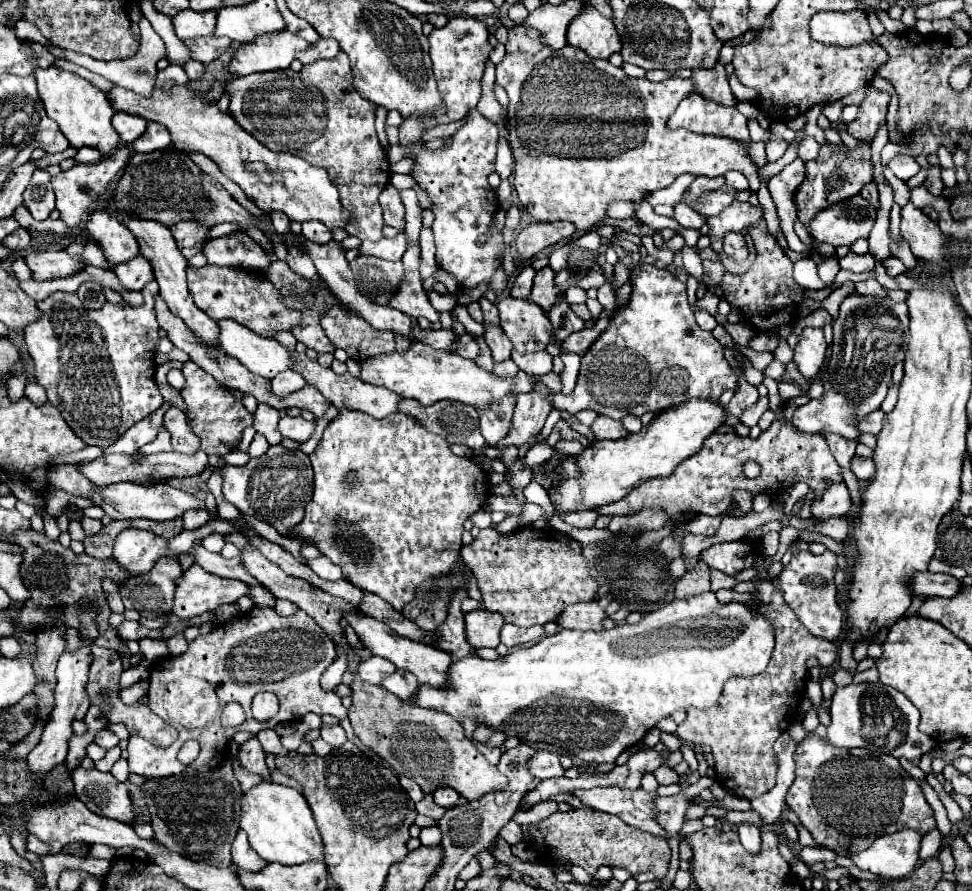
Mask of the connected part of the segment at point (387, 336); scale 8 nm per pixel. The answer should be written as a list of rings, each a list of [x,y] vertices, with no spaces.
[[[333,307],[325,313],[321,317],[321,325],[331,343],[357,361],[391,353],[395,349],[391,331],[377,331],[363,317],[347,313],[343,307]]]

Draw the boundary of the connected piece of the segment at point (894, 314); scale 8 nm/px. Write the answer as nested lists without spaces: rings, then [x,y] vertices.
[[[851,295],[841,303],[839,317],[833,321],[833,353],[831,353],[831,363],[829,371],[823,377],[823,387],[825,393],[821,399],[811,399],[809,403],[801,405],[793,413],[793,425],[797,429],[803,429],[807,433],[839,433],[847,439],[857,441],[859,431],[857,431],[857,421],[869,415],[871,411],[877,411],[881,401],[887,395],[887,383],[891,379],[891,369],[897,363],[897,357],[905,355],[907,343],[909,343],[909,311],[905,303],[895,303],[889,297],[885,299],[875,299],[869,295]]]

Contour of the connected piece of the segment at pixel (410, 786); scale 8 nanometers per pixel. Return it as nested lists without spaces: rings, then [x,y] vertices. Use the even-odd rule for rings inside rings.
[[[401,777],[399,781],[401,781],[401,785],[405,787],[407,795],[409,795],[409,797],[411,797],[415,803],[417,803],[417,801],[421,801],[421,799],[425,797],[425,793],[421,791],[421,787],[419,787],[415,781],[411,781],[411,779],[403,779],[403,777]]]

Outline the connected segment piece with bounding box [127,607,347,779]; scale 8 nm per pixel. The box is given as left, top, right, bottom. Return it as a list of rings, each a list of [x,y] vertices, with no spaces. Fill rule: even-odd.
[[[253,607],[249,613],[237,617],[237,621],[227,623],[223,627],[217,627],[215,631],[207,633],[205,637],[197,637],[193,643],[189,643],[189,649],[185,655],[179,657],[167,657],[165,661],[161,661],[159,665],[153,667],[151,677],[149,677],[149,709],[153,713],[157,713],[161,719],[165,719],[169,725],[173,725],[179,731],[177,741],[167,747],[167,749],[155,749],[155,745],[151,745],[149,741],[131,735],[129,737],[129,771],[149,777],[149,779],[159,779],[159,777],[171,777],[171,775],[180,774],[185,765],[177,761],[177,751],[181,749],[181,745],[187,739],[197,739],[201,743],[201,753],[199,757],[191,763],[194,770],[205,772],[213,767],[213,759],[215,759],[215,767],[221,763],[221,745],[225,745],[233,733],[237,729],[227,729],[221,725],[221,711],[229,701],[237,701],[241,703],[241,707],[247,713],[247,721],[239,725],[239,731],[247,731],[257,735],[263,729],[275,729],[279,723],[283,721],[293,721],[301,719],[303,715],[317,713],[317,715],[333,715],[337,719],[347,717],[347,709],[341,705],[341,699],[333,693],[333,691],[325,691],[319,685],[319,677],[321,673],[337,659],[337,647],[335,643],[327,637],[327,633],[321,631],[321,627],[303,611],[297,611],[291,617],[281,617],[277,615],[273,609],[267,607]],[[261,691],[271,691],[275,695],[279,695],[279,705],[281,705],[281,697],[283,697],[283,705],[279,709],[279,713],[265,721],[259,723],[253,719],[251,715],[251,699],[261,693]]]

